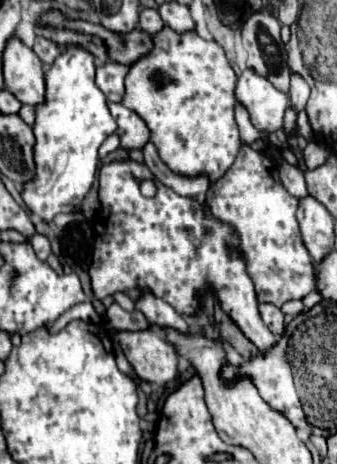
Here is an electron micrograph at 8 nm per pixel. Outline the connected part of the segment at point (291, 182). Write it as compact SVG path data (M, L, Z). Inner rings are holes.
M283 162L279 166L279 176L281 176L281 182L283 186L287 188L287 192L291 192L293 196L301 198L301 196L307 196L307 188L305 188L305 180L303 180L303 172L287 162Z

